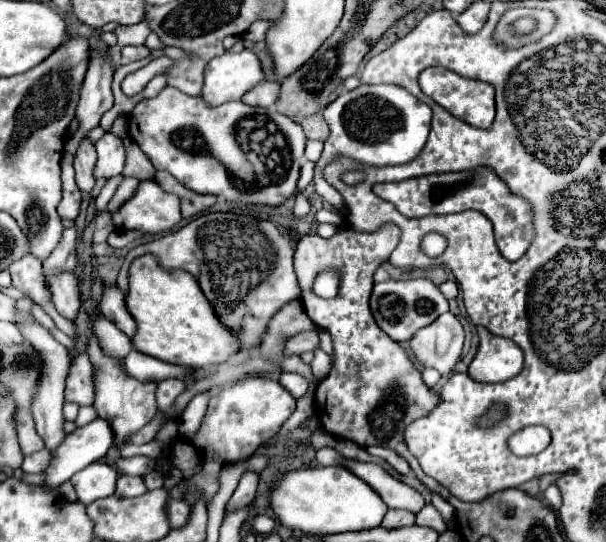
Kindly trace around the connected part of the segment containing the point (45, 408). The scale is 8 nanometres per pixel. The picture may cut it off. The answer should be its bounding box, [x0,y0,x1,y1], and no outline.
[17,313,69,453]

